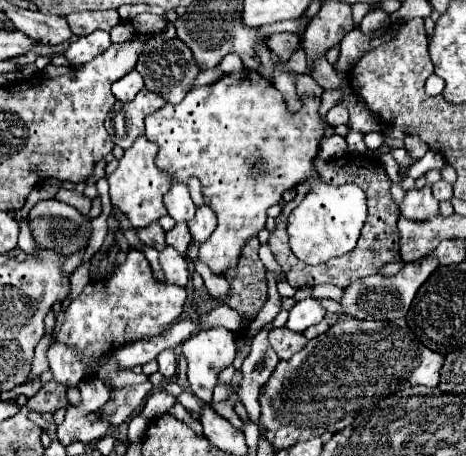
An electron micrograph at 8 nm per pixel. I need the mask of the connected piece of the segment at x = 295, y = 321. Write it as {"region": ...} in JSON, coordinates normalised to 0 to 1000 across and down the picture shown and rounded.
{"region":[[[652,656],[652,660],[644,660],[644,664],[635,664],[635,669],[627,673],[614,717],[618,717],[622,726],[648,730],[648,726],[661,721],[665,713],[687,708],[687,704],[695,700],[695,691],[700,691],[700,682],[695,682],[695,673],[687,669],[687,660],[678,660],[678,656]]]}

